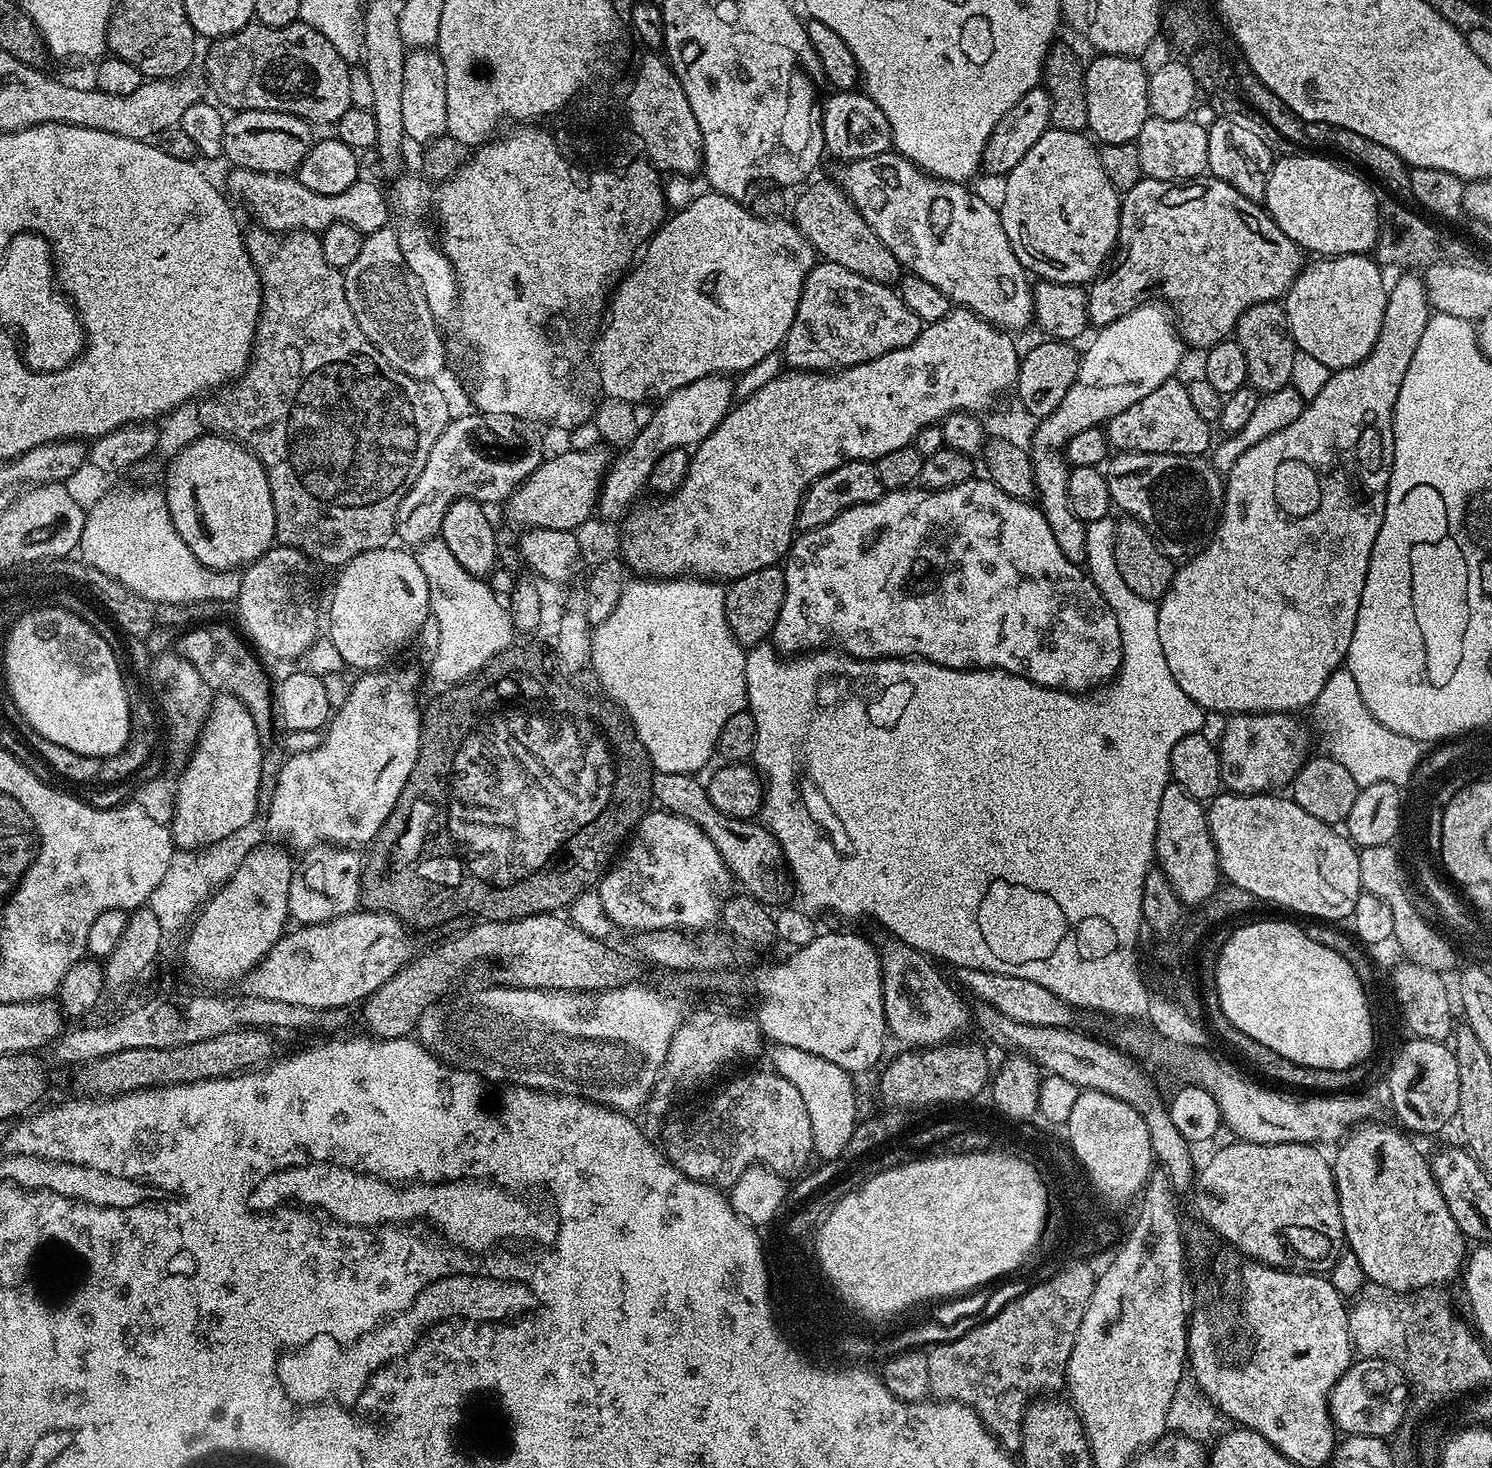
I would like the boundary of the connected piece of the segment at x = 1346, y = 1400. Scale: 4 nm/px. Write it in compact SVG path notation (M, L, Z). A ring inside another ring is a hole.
M1360 1358L1338 1378L1328 1395L1328 1413L1344 1436L1370 1434L1391 1437L1404 1422L1409 1404L1409 1386L1395 1364L1385 1360Z

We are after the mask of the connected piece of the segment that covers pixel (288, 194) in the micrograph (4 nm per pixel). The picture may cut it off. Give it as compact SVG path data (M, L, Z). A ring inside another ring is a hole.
M249 168L231 169L228 176L227 191L237 196L248 207L255 223L266 232L283 234L285 232L325 232L332 224L349 224L362 233L376 232L385 227L388 221L389 199L376 184L365 178L357 179L350 190L342 190L342 194L314 194L295 175L275 176L269 172L255 172Z

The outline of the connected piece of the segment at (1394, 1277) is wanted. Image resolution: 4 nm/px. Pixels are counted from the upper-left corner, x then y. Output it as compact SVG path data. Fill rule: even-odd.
M1361 1122L1345 1135L1331 1161L1332 1177L1338 1190L1342 1226L1347 1247L1362 1262L1362 1270L1373 1285L1389 1293L1414 1293L1425 1287L1424 1276L1445 1276L1452 1280L1461 1275L1466 1264L1466 1237L1460 1233L1438 1182L1434 1182L1431 1163L1403 1131L1395 1132L1384 1124Z

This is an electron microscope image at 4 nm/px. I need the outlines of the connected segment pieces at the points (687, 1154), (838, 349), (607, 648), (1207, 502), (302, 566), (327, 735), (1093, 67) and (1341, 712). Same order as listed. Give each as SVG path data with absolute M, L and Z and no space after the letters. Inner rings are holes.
M774 1070L767 1071L736 1076L717 1096L710 1097L693 1112L665 1122L659 1143L664 1155L678 1171L692 1180L728 1190L732 1184L738 1182L738 1178L742 1178L744 1171L752 1164L763 1164L770 1171L785 1178L791 1177L791 1172L800 1172L807 1166L808 1159L813 1159L814 1153L810 1114L806 1114L806 1102L802 1102L802 1094L794 1090L789 1080L782 1078Z
M817 262L804 283L782 355L792 370L834 372L908 348L918 338L921 327L918 314L906 306L895 287L872 281L845 266Z
M632 578L625 583L622 598L618 598L618 606L614 606L614 614L606 618L606 622L592 628L592 658L590 668L604 679L604 688L608 691L607 699L619 706L624 715L628 717L633 730L636 732L642 746L648 752L651 767L656 772L669 772L670 774L699 773L699 768L713 758L717 751L719 734L722 726L731 715L740 709L748 707L748 691L746 690L746 652L736 643L734 634L726 622L726 606L724 594L726 588L720 582L701 582L692 578Z
M1117 451L1107 461L1106 475L1113 505L1117 509L1121 508L1125 517L1132 517L1141 523L1156 540L1161 551L1176 562L1191 557L1201 547L1205 537L1215 529L1224 508L1224 480L1221 473L1217 472L1216 465L1204 456Z
M273 546L243 569L234 607L240 615L239 627L257 653L276 660L295 661L315 643L316 600L312 597L308 567L308 557L297 548Z
M396 668L393 672L388 671L361 671L356 676L358 678L353 682L352 689L348 692L348 701L341 708L339 705L335 709L334 715L323 729L320 744L314 746L308 752L297 752L285 759L278 774L278 786L274 786L272 804L266 810L268 832L276 839L273 841L283 842L293 849L300 848L299 850L307 850L317 846L360 846L356 844L368 846L379 836L380 829L391 821L394 806L402 794L402 786L406 786L406 778L410 778L410 770L414 770L414 762L420 753L419 711L413 709L413 689L416 688L416 680L421 676L421 673L417 669L412 668Z
M1107 54L1097 55L1087 61L1084 70L1087 131L1101 145L1133 143L1142 130L1142 122L1146 122L1149 118L1148 78L1150 72L1147 67L1144 69L1140 62L1134 56Z
M1346 666L1337 668L1327 679L1320 700L1329 714L1326 720L1326 736L1332 745L1338 747L1336 759L1353 775L1357 785L1364 787L1382 781L1398 783L1413 779L1413 773L1419 762L1420 765L1422 762L1421 743L1405 735L1395 734L1394 730L1387 729L1370 714L1362 701L1354 676Z

